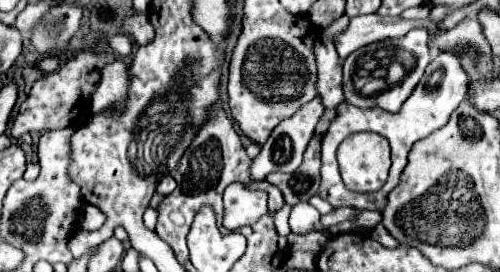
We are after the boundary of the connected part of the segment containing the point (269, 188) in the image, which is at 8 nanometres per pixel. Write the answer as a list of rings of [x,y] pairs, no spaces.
[[[261,181],[261,189],[269,193],[269,213],[273,213],[275,209],[279,209],[279,207],[285,203],[285,201],[283,201],[283,195],[281,195],[281,191],[279,191],[277,187],[273,187],[271,183],[267,183],[267,181]]]

